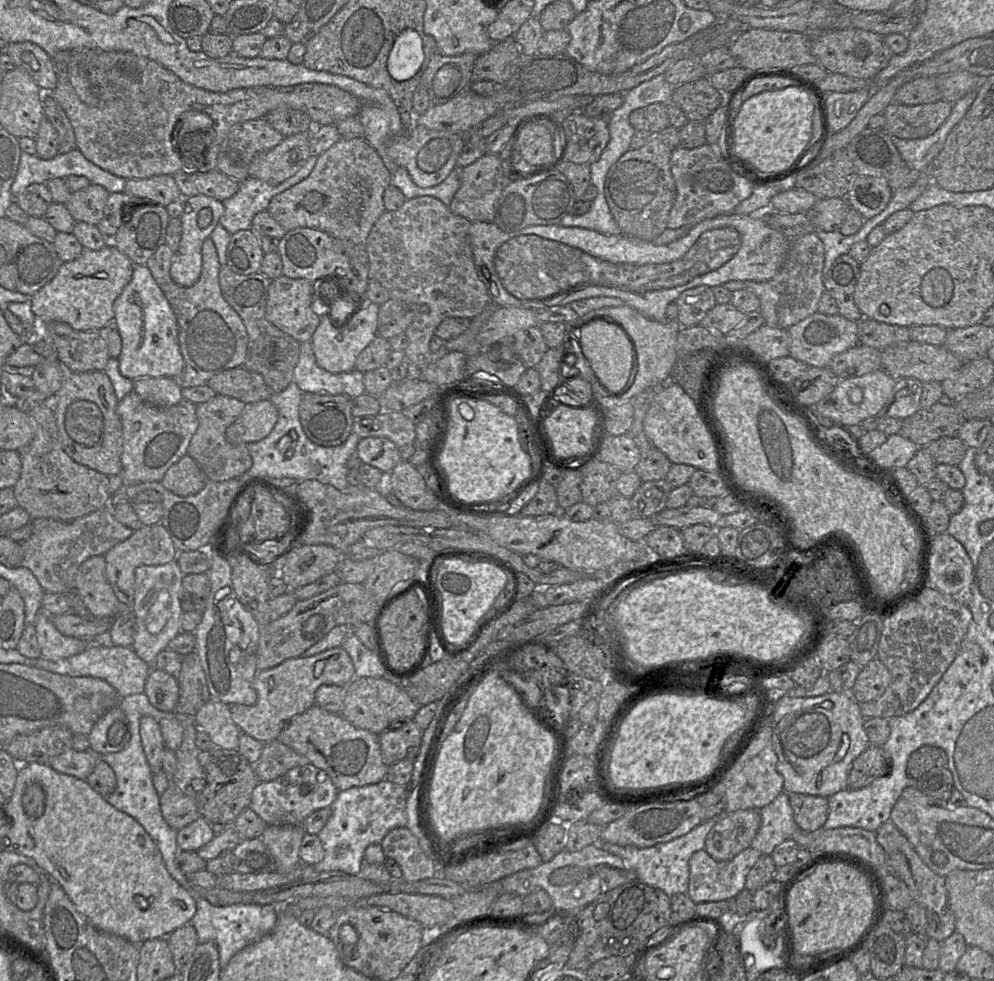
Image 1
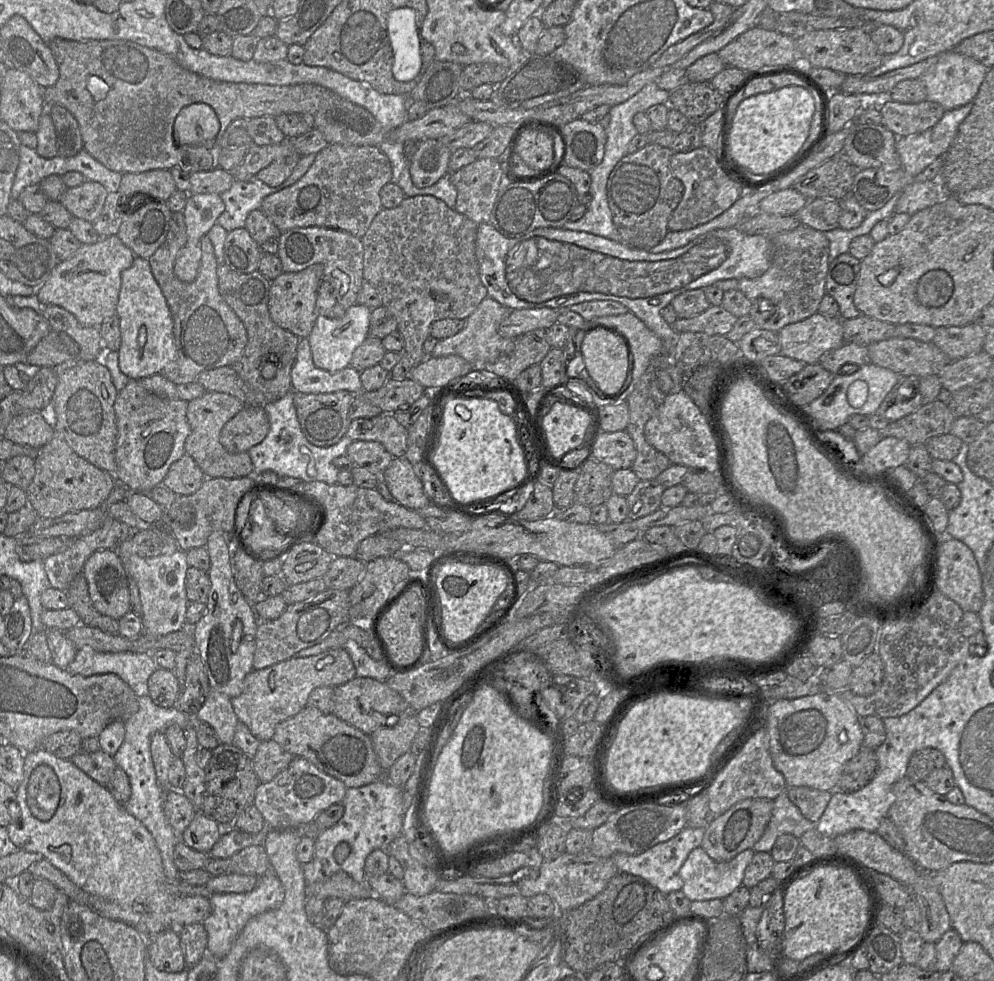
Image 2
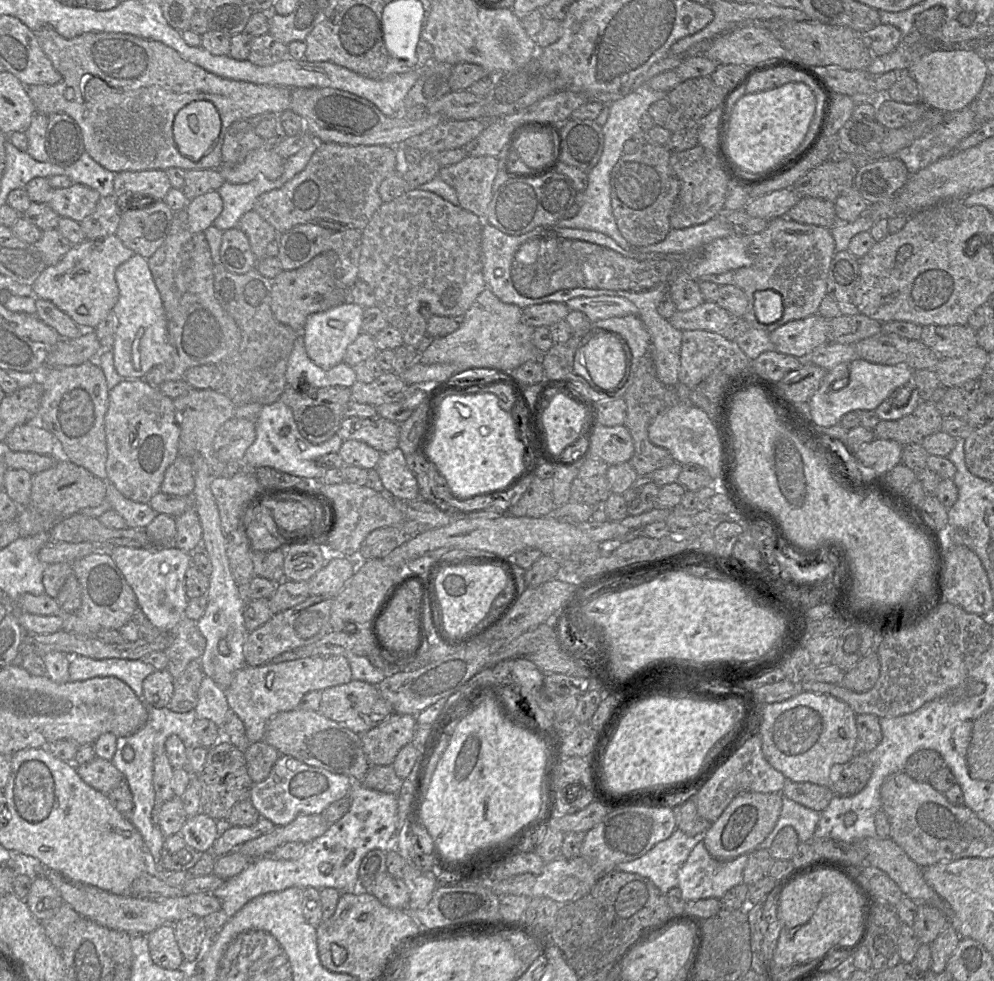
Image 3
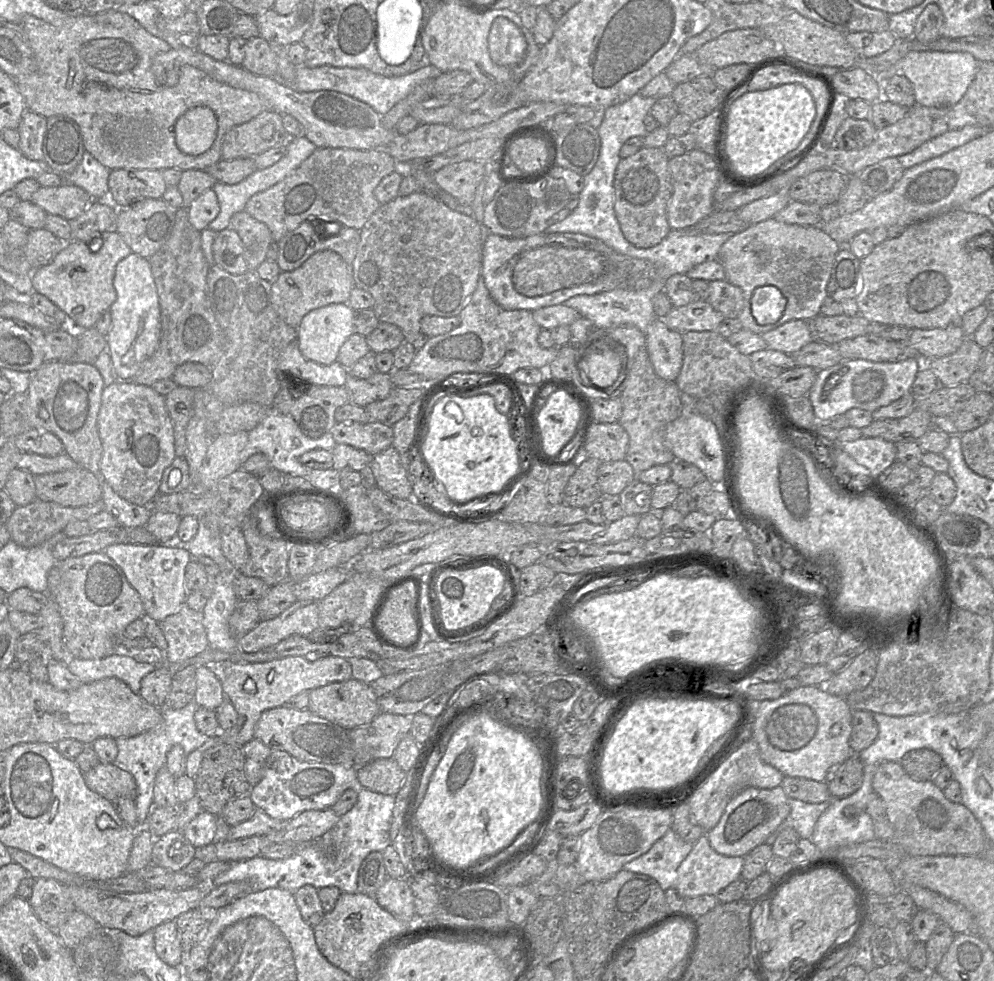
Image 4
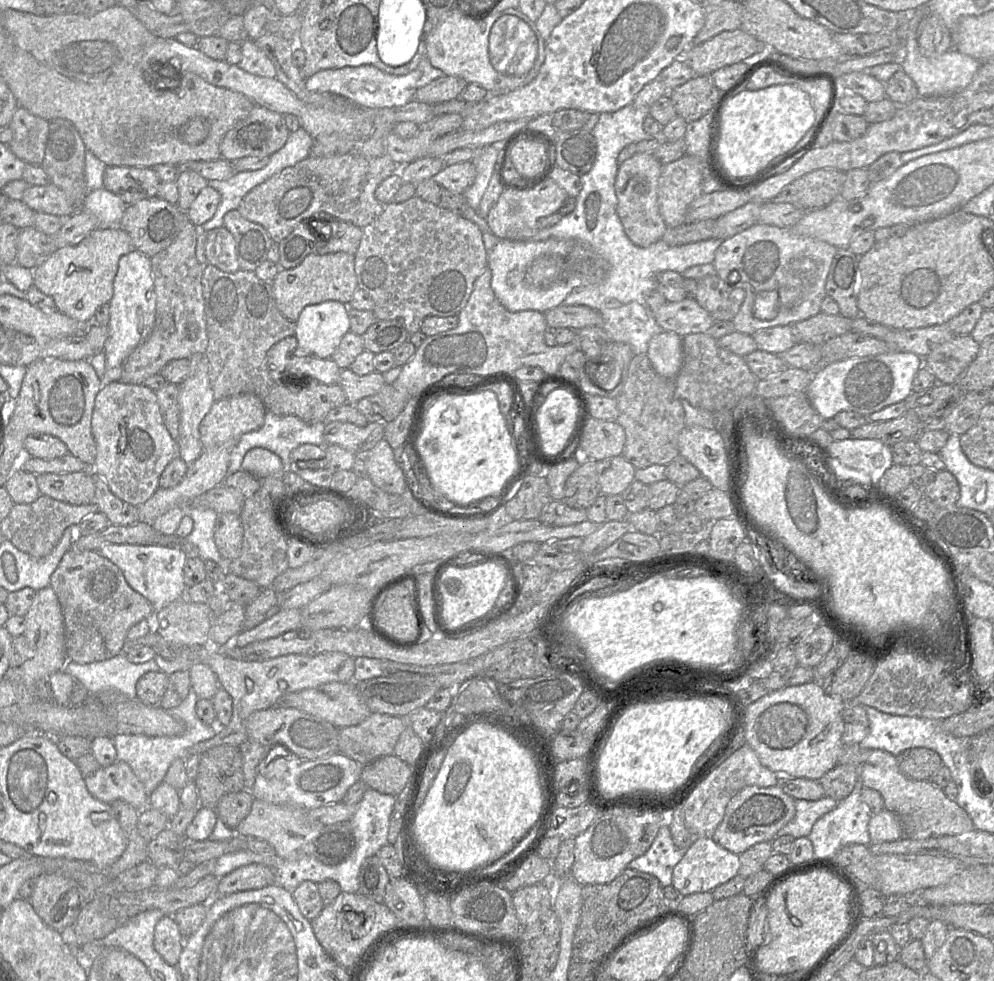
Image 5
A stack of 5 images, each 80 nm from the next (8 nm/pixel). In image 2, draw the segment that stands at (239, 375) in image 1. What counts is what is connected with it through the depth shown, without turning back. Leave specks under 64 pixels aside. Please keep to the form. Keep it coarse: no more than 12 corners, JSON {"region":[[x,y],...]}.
{"region":[[232,366],[201,372],[206,391],[234,396],[245,404],[244,385]]}

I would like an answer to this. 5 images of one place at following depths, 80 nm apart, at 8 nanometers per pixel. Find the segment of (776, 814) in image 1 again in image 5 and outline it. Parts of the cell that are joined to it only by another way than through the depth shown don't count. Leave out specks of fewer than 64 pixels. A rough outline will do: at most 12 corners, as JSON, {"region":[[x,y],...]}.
{"region":[[827,796],[816,801],[795,800],[794,818],[774,839],[808,837],[815,822],[835,809]]}

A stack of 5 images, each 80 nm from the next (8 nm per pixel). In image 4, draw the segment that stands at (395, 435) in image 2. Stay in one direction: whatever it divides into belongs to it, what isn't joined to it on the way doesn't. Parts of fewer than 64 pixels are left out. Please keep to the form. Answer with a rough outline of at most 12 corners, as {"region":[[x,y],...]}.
{"region":[[379,421],[336,422],[337,444],[371,456],[393,442],[393,428]]}

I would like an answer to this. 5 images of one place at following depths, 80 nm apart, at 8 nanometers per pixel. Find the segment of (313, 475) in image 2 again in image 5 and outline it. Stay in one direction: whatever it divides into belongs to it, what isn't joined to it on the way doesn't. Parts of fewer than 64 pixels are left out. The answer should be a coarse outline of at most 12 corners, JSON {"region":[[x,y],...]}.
{"region":[[267,412],[262,427],[242,435],[231,450],[228,474],[246,453],[265,448],[293,473],[291,451],[325,446],[325,422]]}

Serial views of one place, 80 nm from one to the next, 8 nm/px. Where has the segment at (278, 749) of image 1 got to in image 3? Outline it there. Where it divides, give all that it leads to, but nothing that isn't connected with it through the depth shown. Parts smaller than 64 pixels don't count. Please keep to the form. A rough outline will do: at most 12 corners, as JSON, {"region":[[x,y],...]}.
{"region":[[263,740],[244,750],[248,774],[265,780],[280,757]]}

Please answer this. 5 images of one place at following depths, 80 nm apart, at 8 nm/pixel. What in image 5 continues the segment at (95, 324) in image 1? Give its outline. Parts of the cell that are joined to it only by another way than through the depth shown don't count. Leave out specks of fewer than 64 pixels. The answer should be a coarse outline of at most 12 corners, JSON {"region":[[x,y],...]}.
{"region":[[120,226],[97,228],[33,269],[33,285],[82,324],[109,304]]}

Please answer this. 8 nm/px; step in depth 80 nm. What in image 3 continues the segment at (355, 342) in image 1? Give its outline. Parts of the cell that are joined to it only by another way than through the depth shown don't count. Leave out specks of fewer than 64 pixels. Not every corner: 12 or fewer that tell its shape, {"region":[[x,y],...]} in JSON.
{"region":[[362,306],[310,314],[301,331],[310,359],[343,362],[362,332]]}

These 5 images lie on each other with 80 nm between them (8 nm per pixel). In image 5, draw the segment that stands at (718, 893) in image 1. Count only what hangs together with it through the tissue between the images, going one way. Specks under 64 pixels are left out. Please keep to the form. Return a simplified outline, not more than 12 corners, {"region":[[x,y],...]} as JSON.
{"region":[[697,839],[674,867],[683,896],[738,874],[739,855]]}

